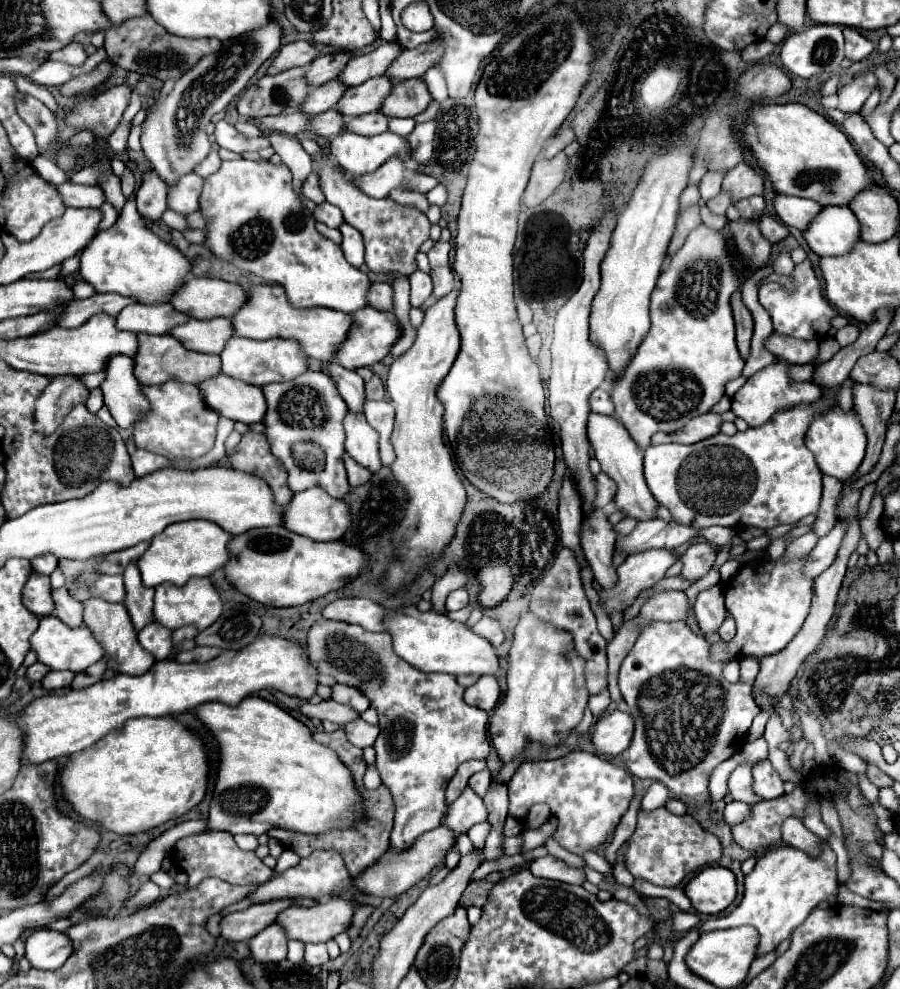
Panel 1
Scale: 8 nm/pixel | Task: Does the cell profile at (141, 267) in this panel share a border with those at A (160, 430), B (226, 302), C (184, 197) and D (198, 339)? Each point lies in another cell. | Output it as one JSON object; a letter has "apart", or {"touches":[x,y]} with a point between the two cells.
{"A":"apart","B":{"touches":[179,287]},"C":"apart","D":"apart"}

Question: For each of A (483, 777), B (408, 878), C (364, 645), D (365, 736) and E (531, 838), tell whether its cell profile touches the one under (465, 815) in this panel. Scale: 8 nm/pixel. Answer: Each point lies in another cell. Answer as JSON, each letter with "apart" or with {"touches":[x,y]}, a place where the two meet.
{"A":{"touches":[474,791]},"B":{"touches":[449,830]},"C":{"touches":[444,814]},"D":"apart","E":"apart"}

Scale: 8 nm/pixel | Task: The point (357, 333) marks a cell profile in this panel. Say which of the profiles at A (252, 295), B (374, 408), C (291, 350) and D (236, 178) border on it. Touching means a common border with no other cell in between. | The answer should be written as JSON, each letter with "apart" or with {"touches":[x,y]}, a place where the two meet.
{"A":{"touches":[343,339]},"B":"apart","C":"apart","D":{"touches":[359,309]}}

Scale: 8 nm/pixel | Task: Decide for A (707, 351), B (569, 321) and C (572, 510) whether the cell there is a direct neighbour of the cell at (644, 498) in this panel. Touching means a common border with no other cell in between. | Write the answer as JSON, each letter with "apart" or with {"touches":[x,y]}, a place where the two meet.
{"A":{"touches":[628,432]},"B":{"touches":[586,430]},"C":"apart"}

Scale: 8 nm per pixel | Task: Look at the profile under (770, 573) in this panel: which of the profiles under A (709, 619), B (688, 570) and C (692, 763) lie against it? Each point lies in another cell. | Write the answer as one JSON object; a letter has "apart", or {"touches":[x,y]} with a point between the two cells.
{"A":{"touches":[724,599]},"B":"apart","C":{"touches":[713,657]}}

